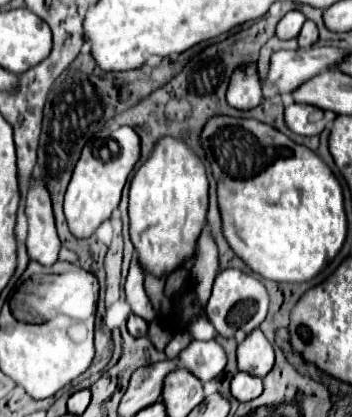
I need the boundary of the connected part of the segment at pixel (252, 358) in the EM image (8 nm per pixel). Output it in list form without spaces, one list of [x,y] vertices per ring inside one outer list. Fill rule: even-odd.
[[[261,329],[251,331],[251,335],[247,335],[243,343],[239,343],[237,347],[239,371],[265,377],[273,369],[273,363],[275,363],[273,347]]]

